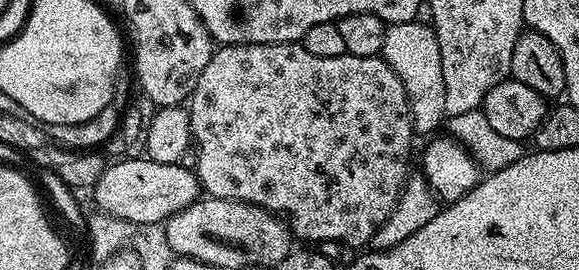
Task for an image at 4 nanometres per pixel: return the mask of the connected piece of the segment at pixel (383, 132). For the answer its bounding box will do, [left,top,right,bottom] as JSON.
[188,42,416,249]

